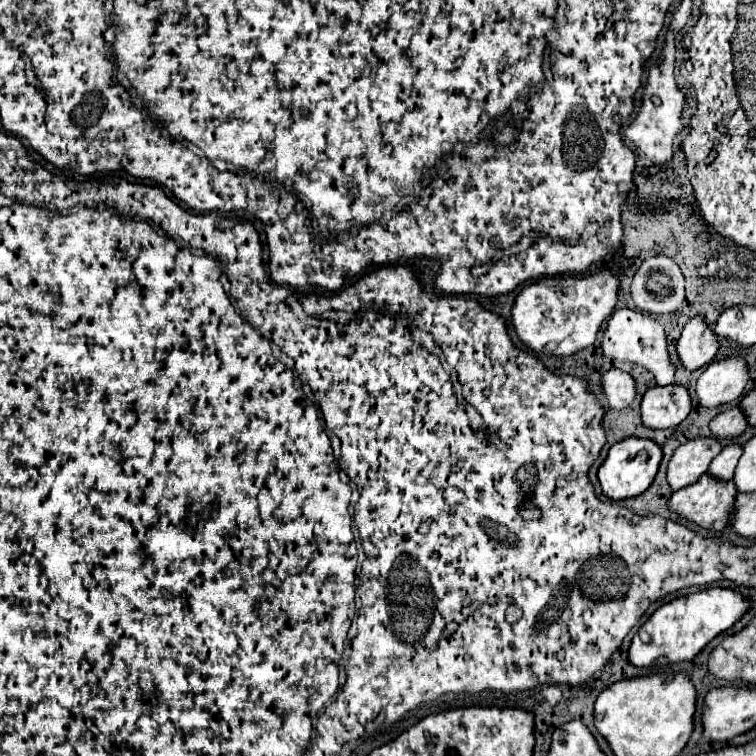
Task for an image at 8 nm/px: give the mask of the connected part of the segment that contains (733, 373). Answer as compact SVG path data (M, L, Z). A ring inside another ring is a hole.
M726 356L714 360L704 368L698 378L696 394L704 408L716 408L728 404L744 392L748 382L748 362L744 356Z

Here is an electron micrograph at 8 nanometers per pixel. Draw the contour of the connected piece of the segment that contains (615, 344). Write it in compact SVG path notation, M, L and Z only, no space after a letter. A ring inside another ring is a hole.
M620 308L612 314L612 318L608 320L608 328L604 332L604 340L602 340L602 350L604 356L610 360L622 360L622 362L632 362L638 366L648 368L658 386L668 386L674 382L674 364L670 362L668 356L668 342L666 342L666 330L664 326L650 314L642 314L636 310L628 310L628 308Z

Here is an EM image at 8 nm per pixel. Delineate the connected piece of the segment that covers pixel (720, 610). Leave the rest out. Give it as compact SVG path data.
M710 588L674 598L660 606L642 626L642 630L652 636L650 644L644 644L638 634L634 636L630 644L630 662L634 666L660 666L662 662L692 660L712 638L734 626L734 622L738 622L750 606L752 602L746 596L728 588Z

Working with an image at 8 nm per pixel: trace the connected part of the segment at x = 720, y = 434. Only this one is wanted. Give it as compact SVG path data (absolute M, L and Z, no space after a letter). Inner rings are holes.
M734 406L716 414L710 422L710 430L716 438L736 438L746 430L746 426L748 422L740 406Z

